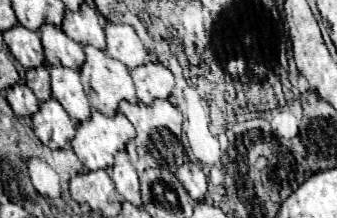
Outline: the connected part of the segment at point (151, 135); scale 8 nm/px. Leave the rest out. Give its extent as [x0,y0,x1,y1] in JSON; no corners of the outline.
[118,100,186,172]

